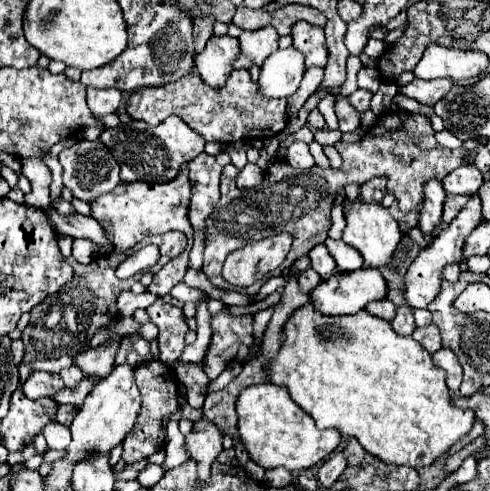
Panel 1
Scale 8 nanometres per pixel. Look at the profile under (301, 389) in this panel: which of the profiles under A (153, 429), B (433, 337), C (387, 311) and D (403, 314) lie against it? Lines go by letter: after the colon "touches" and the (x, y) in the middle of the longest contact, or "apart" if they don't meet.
A: apart
B: touches (421, 345)
C: touches (376, 316)
D: touches (396, 331)

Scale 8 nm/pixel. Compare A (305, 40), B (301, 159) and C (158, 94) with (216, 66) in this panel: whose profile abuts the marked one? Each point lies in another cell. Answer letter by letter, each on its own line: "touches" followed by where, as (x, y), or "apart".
A: apart
B: apart
C: touches (210, 85)

